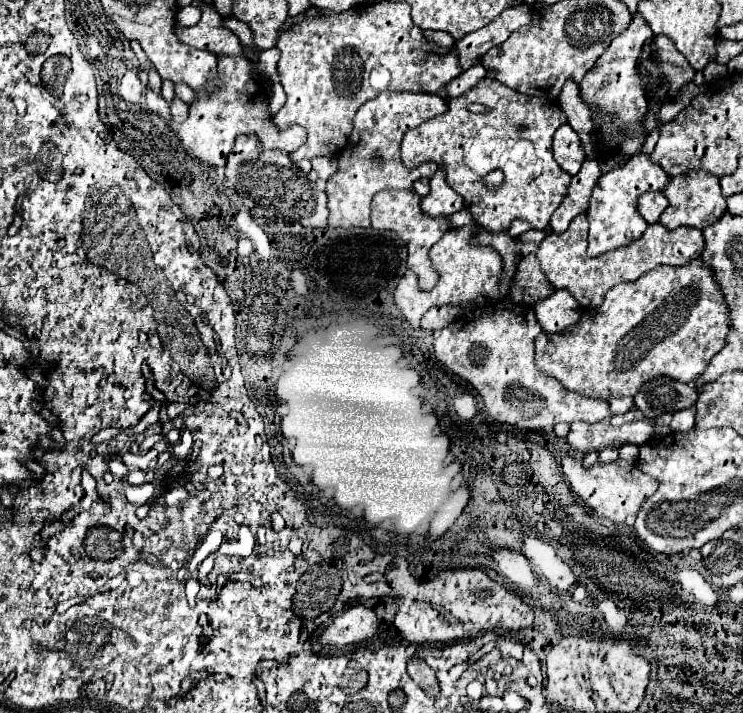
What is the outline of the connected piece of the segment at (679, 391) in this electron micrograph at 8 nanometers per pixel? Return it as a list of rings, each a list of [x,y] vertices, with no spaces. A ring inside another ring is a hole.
[[[660,377],[648,381],[634,397],[634,403],[646,417],[656,419],[664,413],[674,415],[684,407],[694,407],[696,399],[698,399],[698,389],[694,385],[684,385],[680,381]]]

